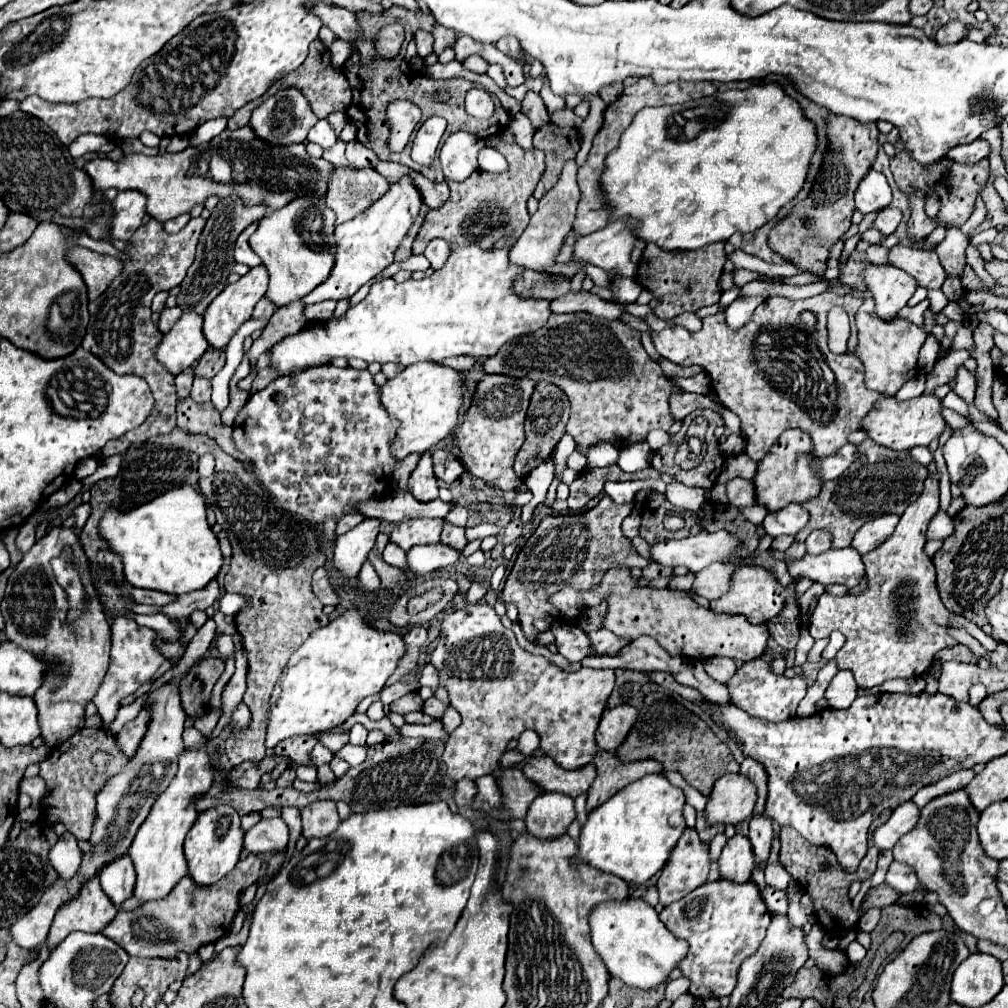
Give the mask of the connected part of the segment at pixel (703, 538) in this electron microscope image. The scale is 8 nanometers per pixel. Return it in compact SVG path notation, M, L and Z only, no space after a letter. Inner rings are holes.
M721 530L715 534L701 532L683 540L665 540L651 546L651 562L661 566L677 568L685 566L689 572L699 572L713 562L725 562L731 554L741 548L739 540L729 532Z

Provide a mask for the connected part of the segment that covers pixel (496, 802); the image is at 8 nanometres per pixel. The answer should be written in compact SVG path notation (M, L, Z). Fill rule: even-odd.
M481 776L477 778L477 800L485 800L491 806L499 808L501 806L501 792L497 788L497 782L493 776Z

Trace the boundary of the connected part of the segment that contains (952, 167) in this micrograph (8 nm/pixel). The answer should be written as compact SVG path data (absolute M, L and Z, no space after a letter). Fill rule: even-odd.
M897 142L895 144L897 154L891 158L891 172L895 176L897 186L909 194L909 202L911 202L911 220L909 220L909 236L913 240L923 240L927 234L931 234L939 224L951 224L951 226L961 226L973 212L973 204L977 194L985 188L987 178L989 178L989 160L981 160L977 164L965 166L965 164L955 164L951 160L941 160L933 166L921 166L919 162L915 162L913 158L909 158L903 152L903 144ZM929 194L937 194L939 202L941 202L941 210L939 210L939 218L931 220L923 206Z

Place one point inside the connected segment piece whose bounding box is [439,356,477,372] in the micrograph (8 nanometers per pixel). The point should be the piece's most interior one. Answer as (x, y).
(462, 362)

